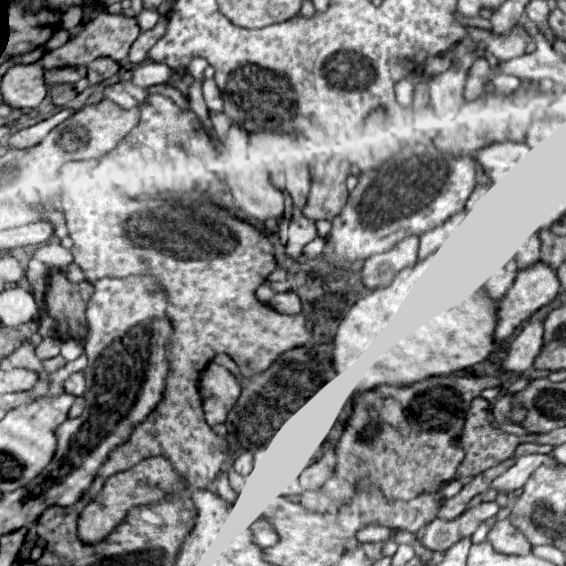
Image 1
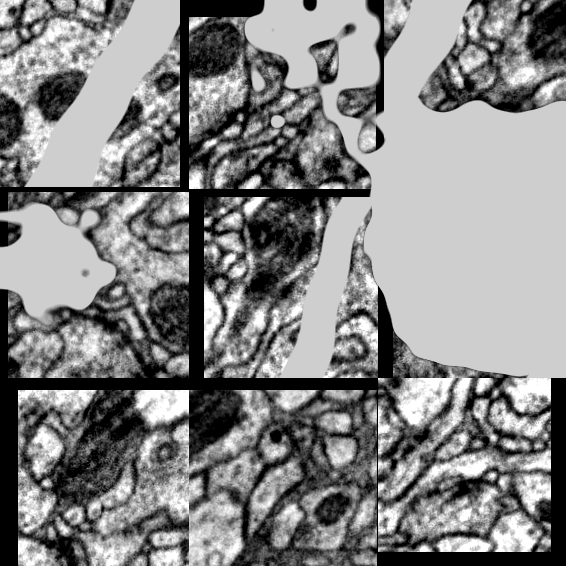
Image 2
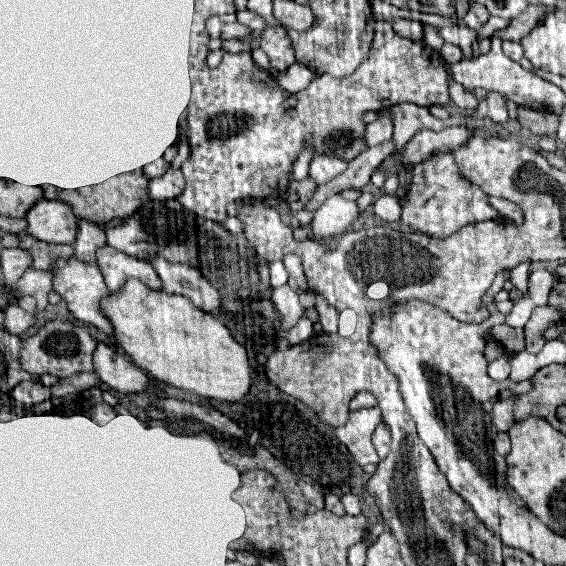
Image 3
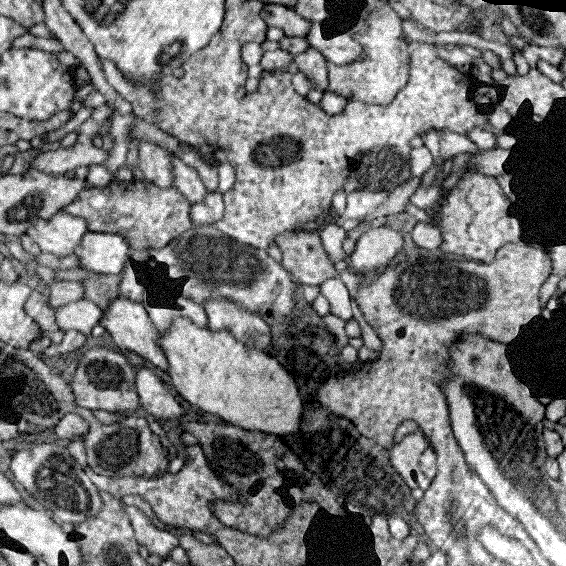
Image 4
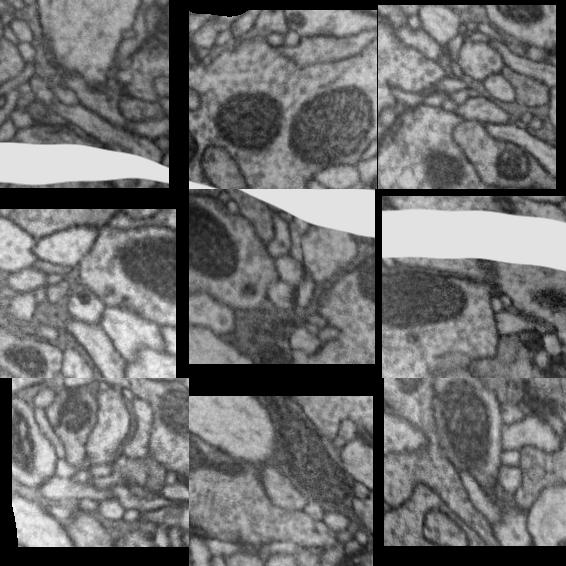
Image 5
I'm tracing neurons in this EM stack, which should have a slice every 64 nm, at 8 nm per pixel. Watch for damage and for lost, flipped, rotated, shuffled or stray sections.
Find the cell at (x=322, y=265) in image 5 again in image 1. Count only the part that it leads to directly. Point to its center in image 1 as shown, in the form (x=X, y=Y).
(x=252, y=189)

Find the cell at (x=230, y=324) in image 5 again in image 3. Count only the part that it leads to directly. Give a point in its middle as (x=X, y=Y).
(x=178, y=278)

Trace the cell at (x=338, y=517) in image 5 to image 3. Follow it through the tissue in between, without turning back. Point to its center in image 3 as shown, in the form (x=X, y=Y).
(x=351, y=503)

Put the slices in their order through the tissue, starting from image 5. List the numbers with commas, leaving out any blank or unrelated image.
5, 2, 1, 4, 3

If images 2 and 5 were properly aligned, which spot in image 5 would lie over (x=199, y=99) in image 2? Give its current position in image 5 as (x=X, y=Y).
(x=192, y=492)

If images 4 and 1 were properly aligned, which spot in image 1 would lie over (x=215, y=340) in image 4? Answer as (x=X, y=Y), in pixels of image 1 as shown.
(x=414, y=269)

